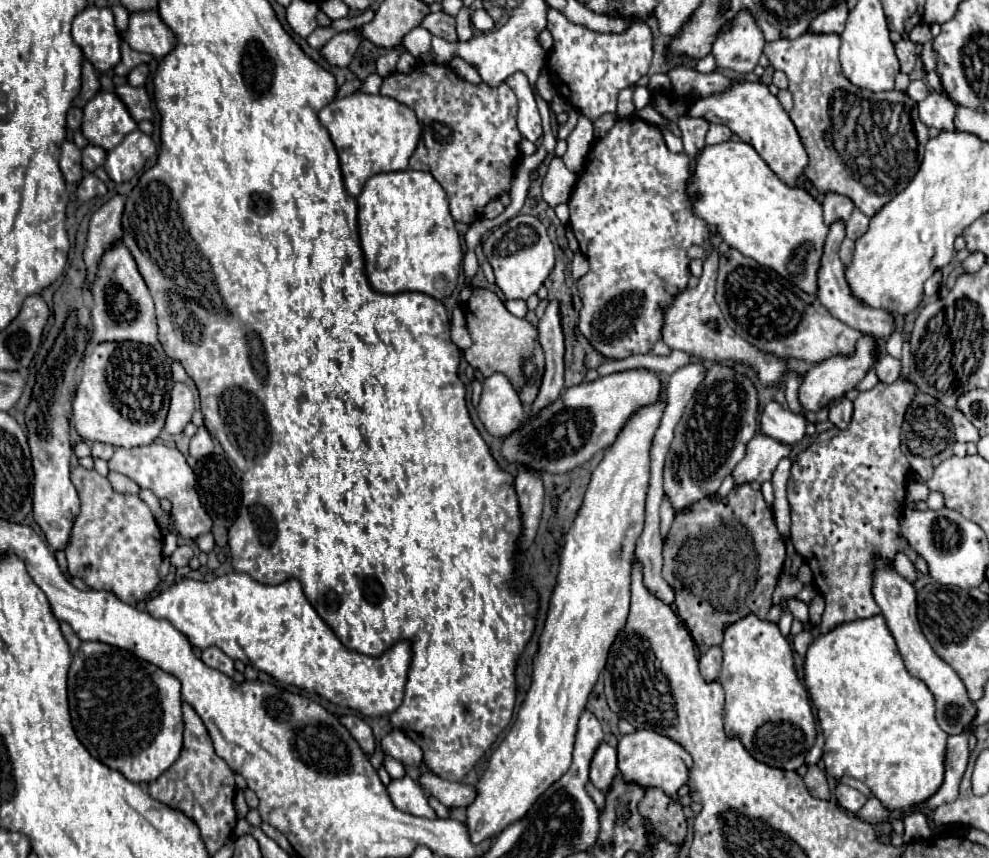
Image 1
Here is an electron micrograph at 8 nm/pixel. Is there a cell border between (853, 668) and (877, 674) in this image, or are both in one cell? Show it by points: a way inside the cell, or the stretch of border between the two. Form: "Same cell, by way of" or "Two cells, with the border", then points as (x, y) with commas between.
Same cell, by way of (866, 671)

